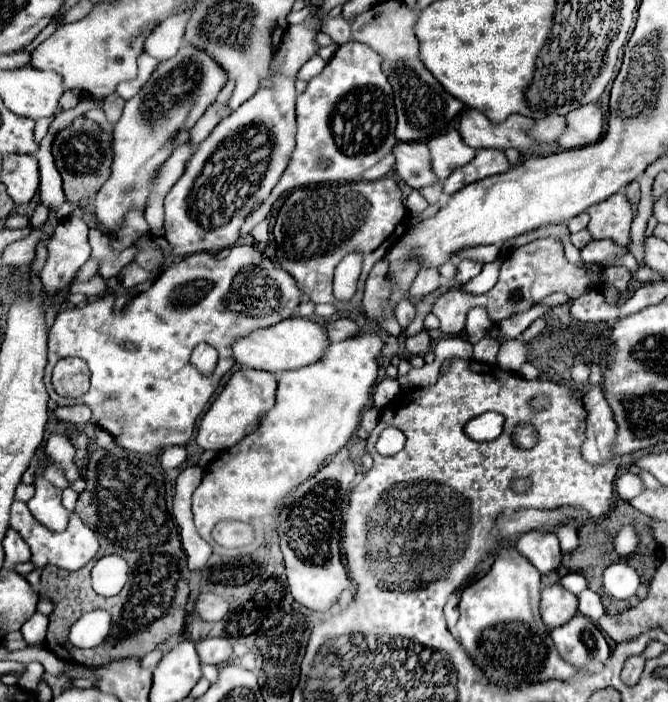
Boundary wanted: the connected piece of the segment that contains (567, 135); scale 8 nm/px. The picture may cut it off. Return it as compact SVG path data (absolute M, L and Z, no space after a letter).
M584 105L566 115L566 131L558 137L562 149L576 149L596 143L602 137L602 113L598 105Z

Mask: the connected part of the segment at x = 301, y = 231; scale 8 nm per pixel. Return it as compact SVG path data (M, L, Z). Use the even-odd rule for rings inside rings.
M394 179L378 181L340 181L328 185L310 185L290 193L278 211L274 237L276 259L296 279L298 287L314 303L336 305L342 313L350 313L360 307L364 281L378 259L382 259L392 242L404 235L406 207L402 193ZM358 251L364 257L364 267L358 279L358 291L350 303L338 303L332 293L332 275L336 265L350 253Z

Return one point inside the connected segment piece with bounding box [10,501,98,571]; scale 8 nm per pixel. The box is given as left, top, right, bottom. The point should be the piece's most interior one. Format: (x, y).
(71, 549)

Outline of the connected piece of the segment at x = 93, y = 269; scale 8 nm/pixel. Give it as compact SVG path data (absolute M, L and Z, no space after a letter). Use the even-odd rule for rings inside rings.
M90 258L80 269L78 272L77 281L88 281L88 279L91 279L94 275L98 273L99 265L98 262L92 258Z

